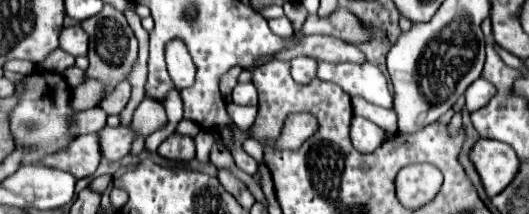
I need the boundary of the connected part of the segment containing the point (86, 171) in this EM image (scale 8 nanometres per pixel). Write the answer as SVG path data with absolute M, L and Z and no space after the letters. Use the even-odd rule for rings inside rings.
M90 133L72 139L72 145L68 145L68 153L52 153L52 157L44 161L44 167L68 171L76 179L82 179L94 175L100 159L102 155L98 147L98 135Z

